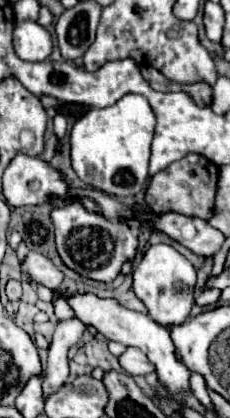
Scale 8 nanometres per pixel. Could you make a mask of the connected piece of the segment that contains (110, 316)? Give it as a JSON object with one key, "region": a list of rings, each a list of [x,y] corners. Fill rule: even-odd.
{"region":[[[61,292],[61,294],[65,298],[65,302],[73,308],[75,316],[85,326],[93,326],[107,340],[115,340],[115,342],[121,342],[125,346],[135,346],[135,348],[143,350],[149,356],[149,360],[155,364],[155,372],[159,374],[159,380],[169,388],[169,392],[175,394],[175,392],[181,392],[181,390],[189,388],[191,370],[185,364],[177,362],[175,346],[173,346],[173,340],[169,336],[169,330],[163,328],[161,324],[155,324],[155,320],[151,320],[151,316],[129,310],[113,298],[99,298],[93,292],[77,292],[77,294]]]}

